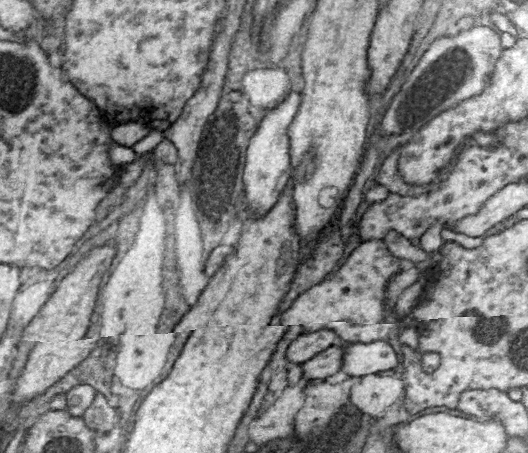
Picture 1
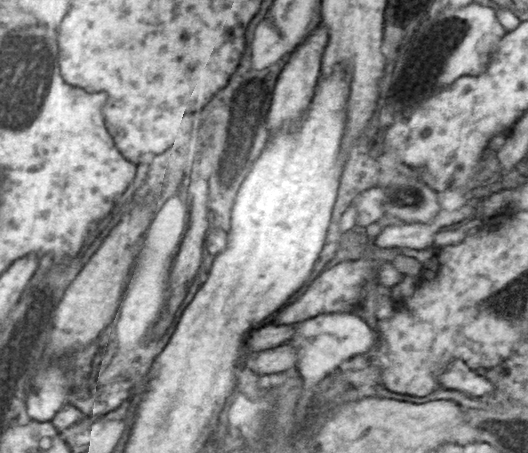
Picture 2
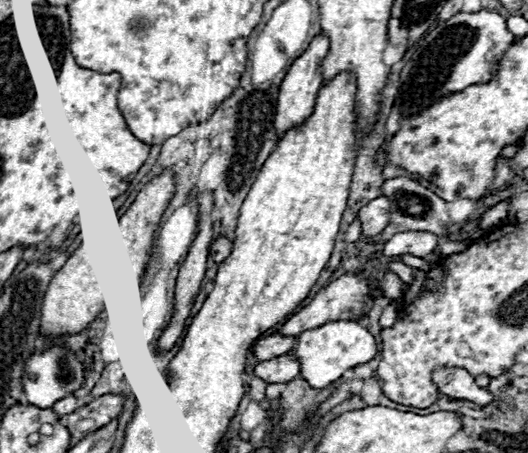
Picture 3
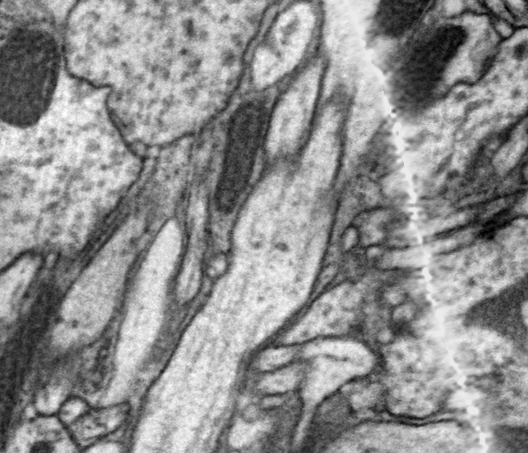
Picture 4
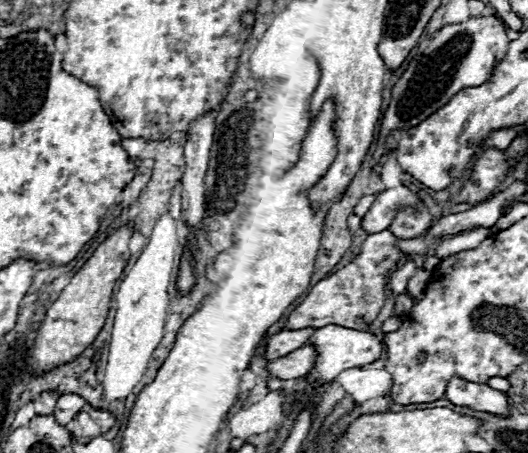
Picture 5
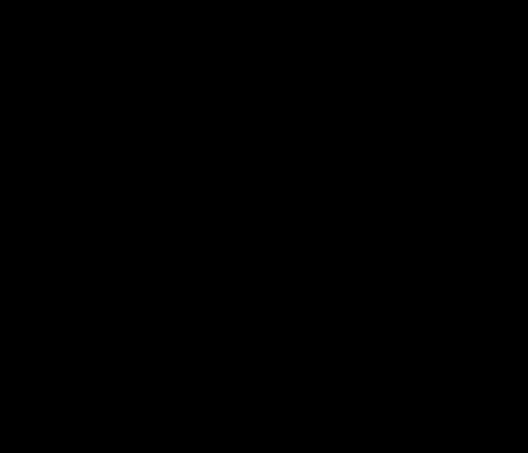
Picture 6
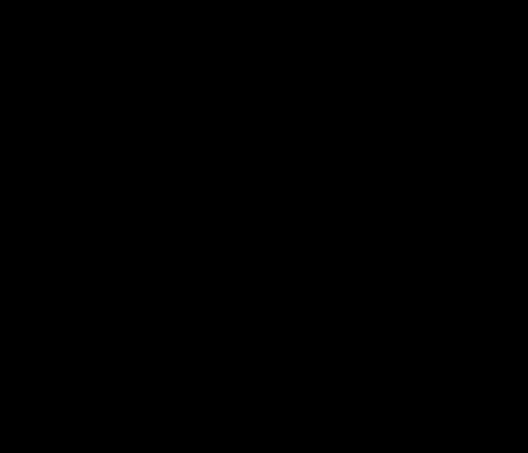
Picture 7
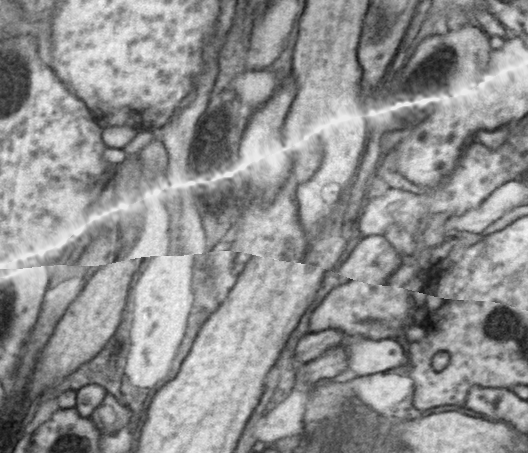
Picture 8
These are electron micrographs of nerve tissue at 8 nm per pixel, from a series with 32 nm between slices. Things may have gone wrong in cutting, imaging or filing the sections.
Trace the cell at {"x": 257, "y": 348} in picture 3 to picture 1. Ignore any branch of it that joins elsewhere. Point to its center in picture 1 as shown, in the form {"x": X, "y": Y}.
{"x": 302, "y": 348}

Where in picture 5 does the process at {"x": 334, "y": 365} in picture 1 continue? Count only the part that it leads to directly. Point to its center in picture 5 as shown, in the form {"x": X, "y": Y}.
{"x": 295, "y": 366}

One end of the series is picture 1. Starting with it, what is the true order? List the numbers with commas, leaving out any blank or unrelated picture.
1, 8, 5, 4, 2, 3

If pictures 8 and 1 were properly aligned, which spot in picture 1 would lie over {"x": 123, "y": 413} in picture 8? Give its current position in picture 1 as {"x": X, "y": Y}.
{"x": 113, "y": 414}

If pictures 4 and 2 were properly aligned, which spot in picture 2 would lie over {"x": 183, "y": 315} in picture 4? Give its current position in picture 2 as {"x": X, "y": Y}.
{"x": 185, "y": 293}

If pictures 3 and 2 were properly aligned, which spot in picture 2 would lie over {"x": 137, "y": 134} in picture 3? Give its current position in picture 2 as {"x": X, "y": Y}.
{"x": 123, "y": 152}

